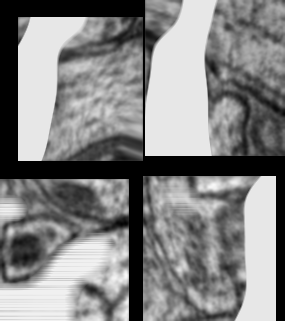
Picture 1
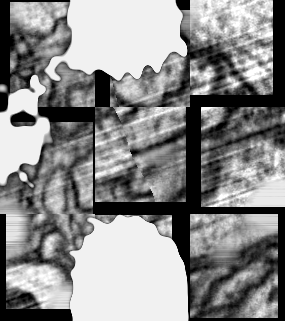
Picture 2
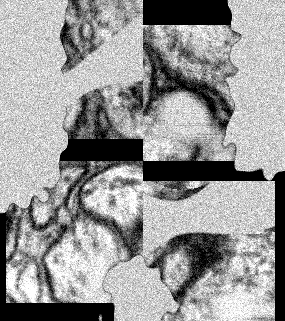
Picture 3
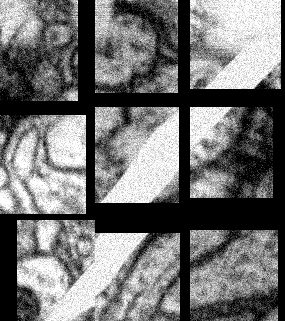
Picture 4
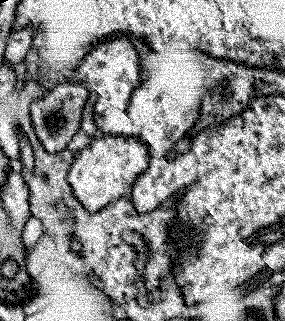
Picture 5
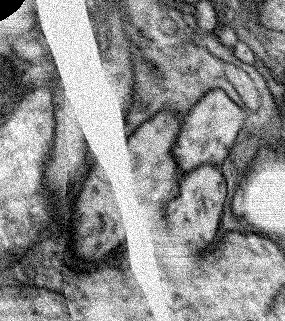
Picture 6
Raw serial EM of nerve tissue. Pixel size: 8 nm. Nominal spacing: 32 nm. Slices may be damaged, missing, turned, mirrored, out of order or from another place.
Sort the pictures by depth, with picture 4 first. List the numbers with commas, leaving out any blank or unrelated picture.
4, 6, 2, 3, 5, 1

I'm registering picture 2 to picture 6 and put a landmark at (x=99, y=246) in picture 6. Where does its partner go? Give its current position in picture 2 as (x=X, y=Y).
(x=201, y=65)

